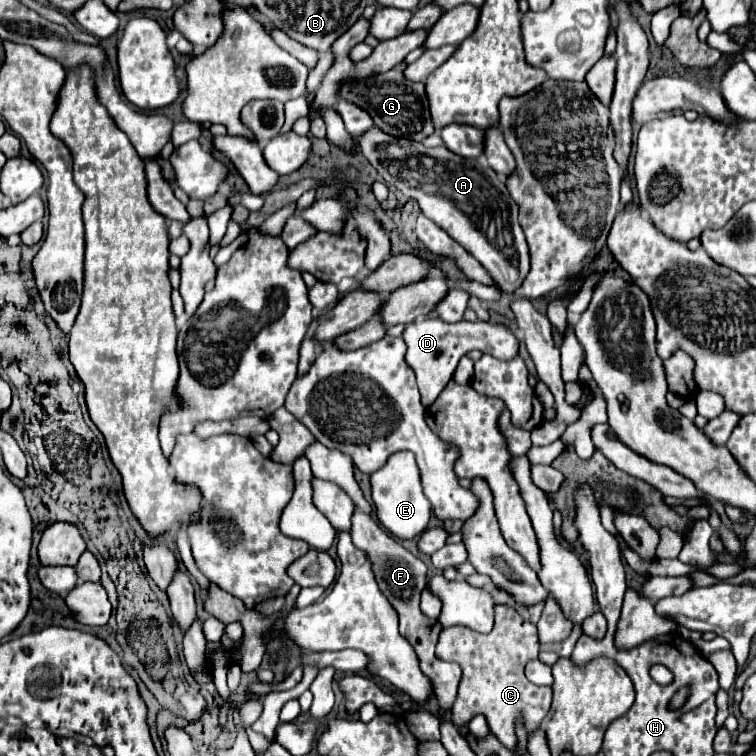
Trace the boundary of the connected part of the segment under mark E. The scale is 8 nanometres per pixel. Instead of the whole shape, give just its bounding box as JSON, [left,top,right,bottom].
[371,452,431,538]

